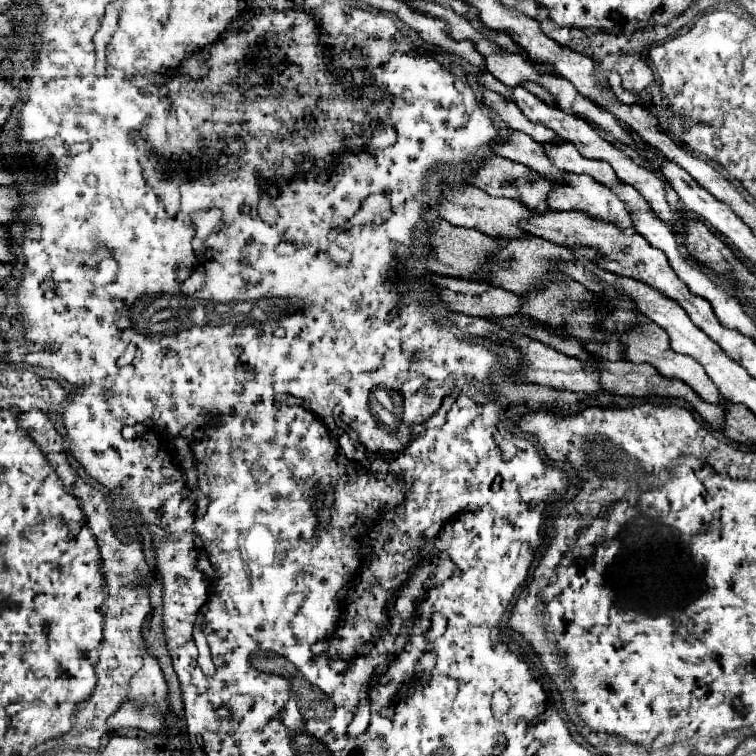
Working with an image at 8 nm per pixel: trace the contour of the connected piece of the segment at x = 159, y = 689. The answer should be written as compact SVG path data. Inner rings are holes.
M143 647L143 667L137 671L137 675L131 679L129 687L129 699L123 703L123 707L109 717L109 727L139 727L149 733L159 733L163 729L163 715L167 711L167 683L163 679L159 663L153 659L153 655Z

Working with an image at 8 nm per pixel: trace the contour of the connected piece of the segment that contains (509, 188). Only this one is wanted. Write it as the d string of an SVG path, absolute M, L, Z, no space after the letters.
M491 157L487 159L487 163L477 171L475 177L469 177L469 181L477 187L481 187L485 193L493 195L493 197L509 197L515 201L521 201L525 207L529 207L531 211L549 211L549 203L547 203L547 195L551 193L551 189L555 187L547 177L531 171L525 165L517 165L513 161L507 161L505 157Z

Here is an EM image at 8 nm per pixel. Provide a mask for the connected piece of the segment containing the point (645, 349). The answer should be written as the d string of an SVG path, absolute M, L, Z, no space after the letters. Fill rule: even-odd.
M649 321L649 331L641 331L641 335L619 335L619 339L625 343L625 347L627 347L625 349L625 359L629 359L631 363L649 363L649 365L653 365L667 379L679 379L679 381L687 383L707 403L713 403L713 405L725 405L727 403L727 399L719 393L719 389L707 377L705 369L693 357L675 353L669 347L669 335L661 327L657 327L655 323Z

